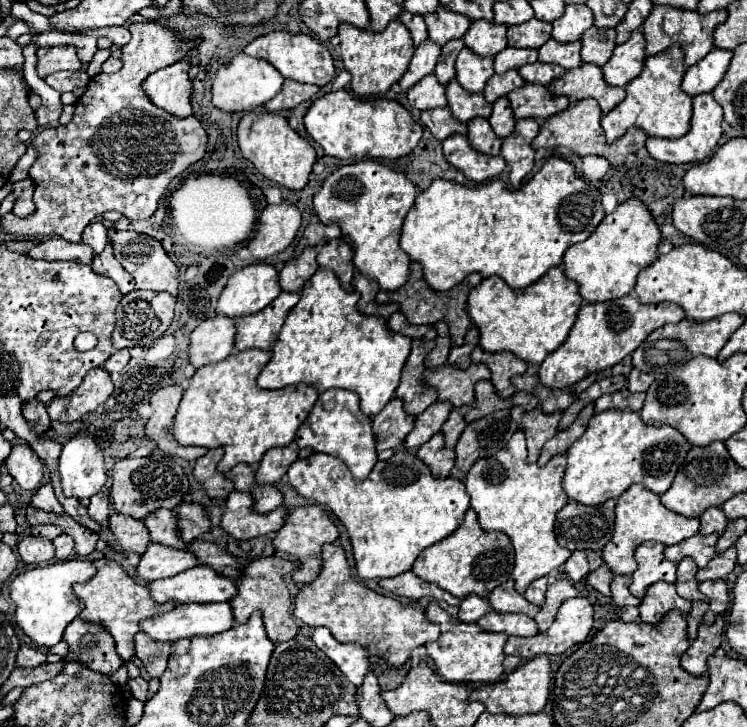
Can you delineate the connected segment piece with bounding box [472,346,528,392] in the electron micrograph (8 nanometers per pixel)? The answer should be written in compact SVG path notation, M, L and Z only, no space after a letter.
M480 346L474 348L472 352L472 362L486 364L492 372L492 384L496 386L498 392L508 388L512 382L510 378L514 374L524 374L526 372L526 362L516 358L512 352L486 352Z

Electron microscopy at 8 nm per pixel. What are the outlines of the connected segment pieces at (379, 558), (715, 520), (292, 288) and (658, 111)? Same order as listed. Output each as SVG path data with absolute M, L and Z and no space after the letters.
M400 450L390 460L378 460L370 476L362 482L356 482L352 478L348 466L342 460L338 460L336 456L318 454L318 452L292 464L288 470L288 478L300 496L330 508L330 512L334 512L336 518L346 526L352 546L354 546L356 570L362 580L392 578L392 576L412 570L412 564L418 558L418 554L424 548L450 536L462 524L464 514L470 508L470 498L464 490L462 480L452 478L452 476L436 478L434 474L430 474L430 468L410 450Z
M708 508L700 516L700 534L722 534L728 526L728 518L724 516L722 508Z
M314 246L304 248L304 252L292 260L288 260L280 272L280 286L286 292L300 292L302 286L312 278L312 274L318 270L316 262L318 250Z
M672 44L668 50L650 56L644 64L642 74L626 84L626 98L618 106L614 106L608 114L602 116L602 128L606 140L614 142L622 134L626 134L626 130L632 126L644 128L648 136L660 136L660 138L684 136L690 130L690 118L692 118L692 96L684 94L680 88L684 72L686 72L684 52L680 44Z

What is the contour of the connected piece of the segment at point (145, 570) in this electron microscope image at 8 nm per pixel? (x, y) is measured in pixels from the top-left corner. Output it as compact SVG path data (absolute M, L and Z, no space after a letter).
M152 542L138 564L138 576L144 578L146 582L152 582L152 580L176 576L194 566L198 566L198 562L196 562L196 554L192 554L190 550L186 548L176 550Z

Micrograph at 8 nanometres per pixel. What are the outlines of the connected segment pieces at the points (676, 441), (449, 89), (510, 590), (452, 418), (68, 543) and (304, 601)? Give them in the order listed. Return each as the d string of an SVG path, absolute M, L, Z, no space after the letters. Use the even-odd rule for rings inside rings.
M606 410L596 414L580 440L568 450L564 490L580 504L602 504L618 498L632 484L640 482L656 494L664 494L692 444L672 426L648 426L638 412Z
M452 80L446 86L446 98L448 98L448 106L452 108L452 114L460 120L460 122L470 122L472 118L488 118L492 104L488 104L484 100L484 94L472 94L468 90L464 90L456 80Z
M508 580L504 586L498 586L490 596L488 596L492 608L496 612L520 612L520 614L526 614L526 616L536 616L538 614L538 606L536 604L530 604L522 594L516 594L514 590L514 582Z
M464 406L464 408L454 408L454 410L450 412L450 416L448 416L448 420L446 420L444 426L442 426L444 440L446 440L446 446L448 446L448 448L454 448L454 446L456 446L460 434L462 434L464 428L466 428L466 422L464 422L466 410L468 410L468 406Z
M60 534L58 538L54 538L54 546L56 546L56 560L68 560L74 554L74 540L68 534Z
M338 542L322 548L322 572L296 596L294 616L308 626L326 626L338 642L366 646L370 654L380 654L392 666L402 666L416 646L440 636L440 626L426 618L426 610L420 602L404 604L354 580L346 554Z

